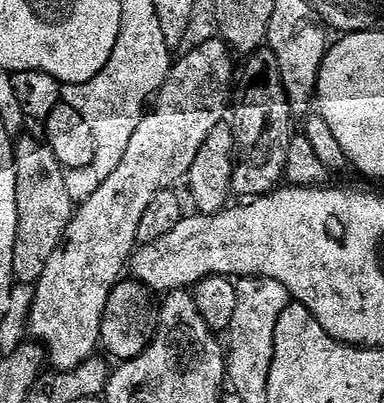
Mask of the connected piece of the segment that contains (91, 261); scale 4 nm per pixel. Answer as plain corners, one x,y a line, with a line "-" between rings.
221,38
206,41
193,51
183,52
173,62
172,69
168,72
168,82
155,96
154,106
134,130
118,169
102,182
92,197
75,208
75,214
65,229
60,246
54,249
53,255
46,262
46,269
34,284
33,305
27,324
27,334
43,346
51,366
53,363
56,371
74,369
97,354
100,322
104,316
106,301
113,287
121,282
138,246
138,221
142,221
146,205
150,205
150,201
154,201
158,193
173,190
177,186
175,183
179,179
181,182
187,176
190,165
194,165
194,157
198,157
198,149
202,149
202,141
206,141
210,129
225,122
225,112
223,115
222,112
216,111
216,95
222,94
224,87
230,86
231,83
233,86
232,59
234,60
233,52

